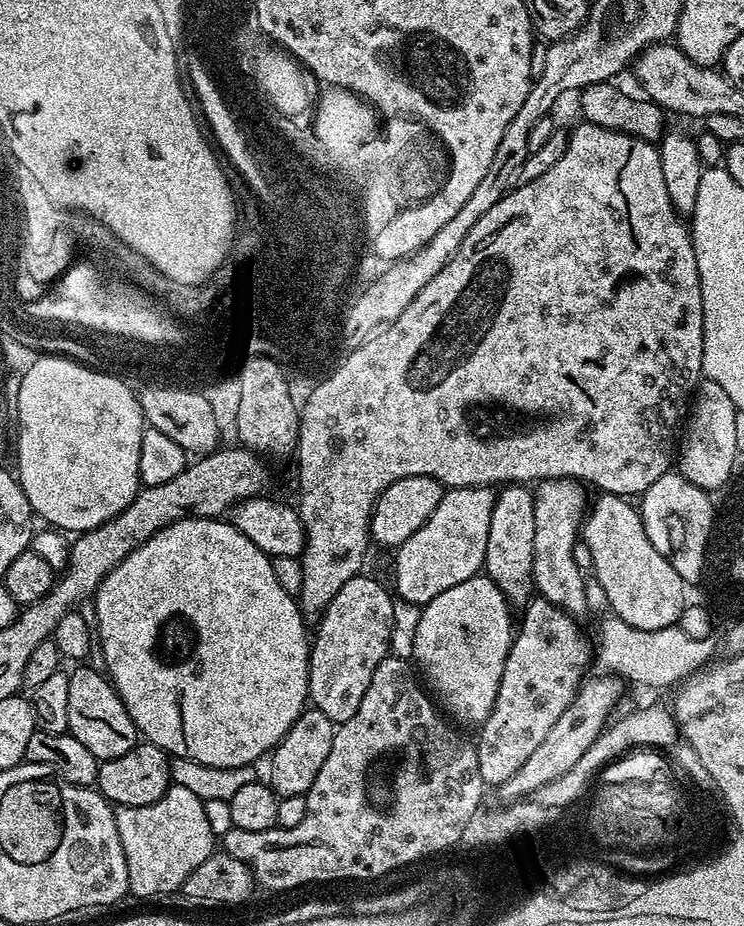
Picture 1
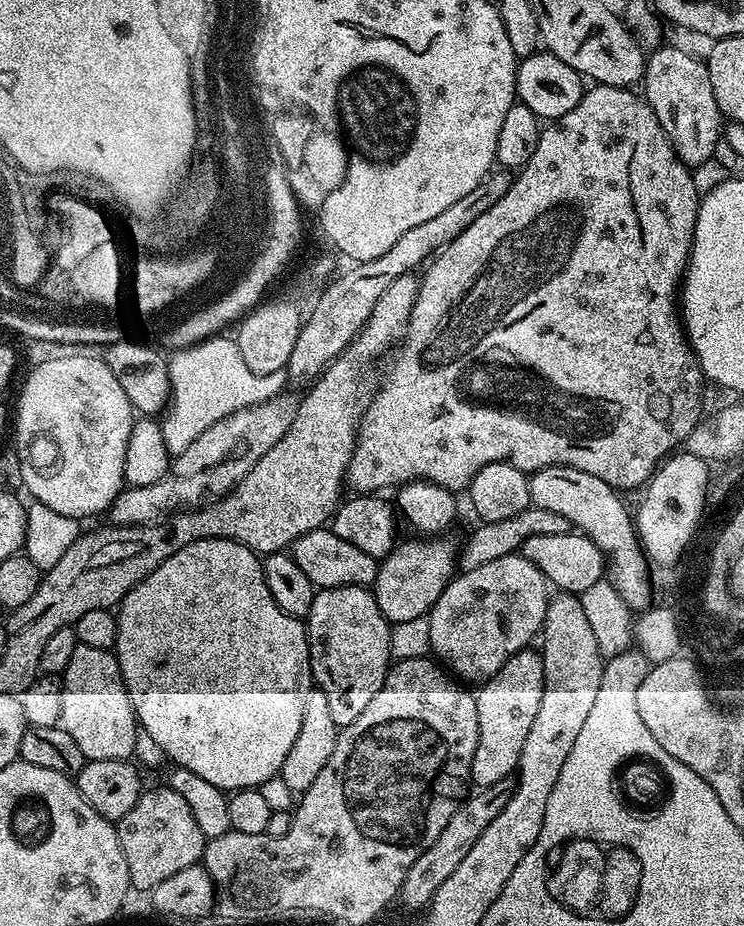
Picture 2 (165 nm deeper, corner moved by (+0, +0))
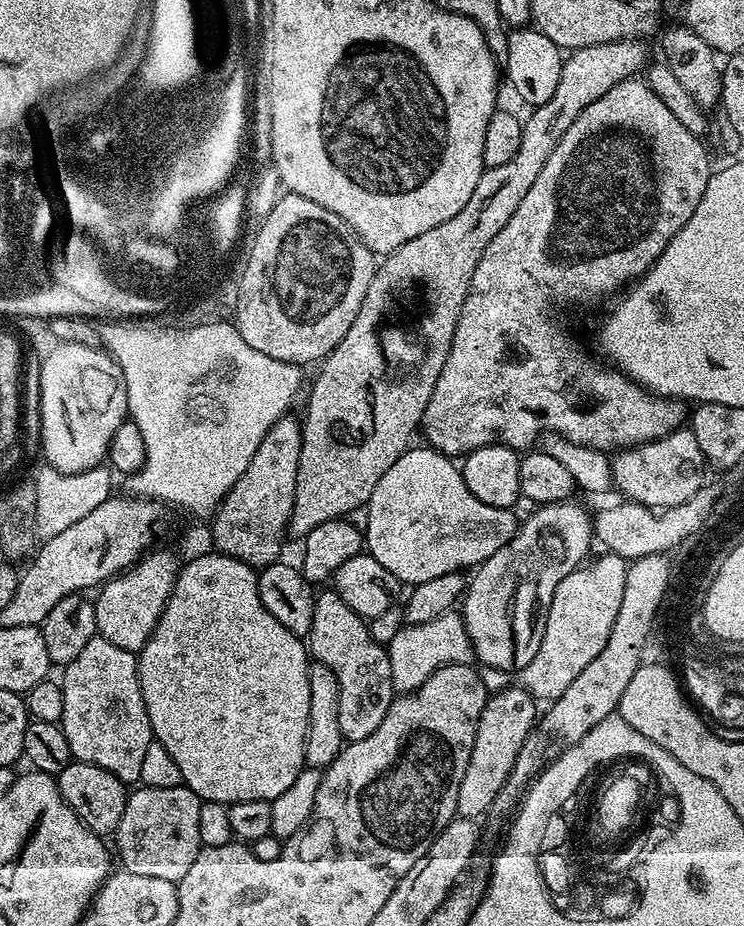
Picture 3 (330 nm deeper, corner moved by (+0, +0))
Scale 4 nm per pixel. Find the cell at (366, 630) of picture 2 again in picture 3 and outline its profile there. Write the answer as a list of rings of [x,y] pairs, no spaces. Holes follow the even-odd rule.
[[[321,591],[314,602],[314,622],[306,647],[315,663],[330,666],[338,678],[338,727],[345,741],[351,742],[374,734],[390,710],[394,699],[390,658],[387,647],[371,637],[369,621],[354,614],[336,591],[327,591]]]

